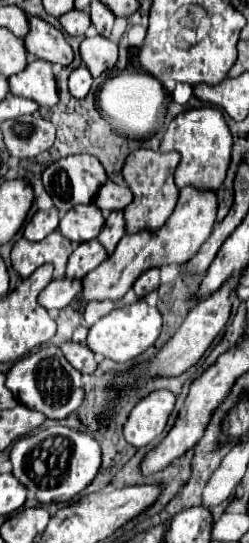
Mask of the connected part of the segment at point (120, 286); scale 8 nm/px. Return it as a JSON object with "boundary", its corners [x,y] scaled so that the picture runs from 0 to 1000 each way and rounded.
{"boundary":[[[739,343],[731,357],[715,365],[715,379],[707,379],[699,394],[667,405],[667,413],[627,427],[570,424],[546,431],[506,431],[490,438],[490,446],[474,446],[458,468],[442,468],[426,475],[426,483],[410,483],[394,494],[378,494],[378,501],[361,501],[329,516],[337,534],[329,534],[321,549],[345,556],[482,552],[530,530],[530,523],[578,497],[618,494],[618,490],[659,490],[659,486],[723,486],[723,483],[755,483],[763,475],[779,475],[795,468],[803,453],[843,438],[843,431],[859,424],[876,376],[884,376],[884,365],[859,350]]]}

